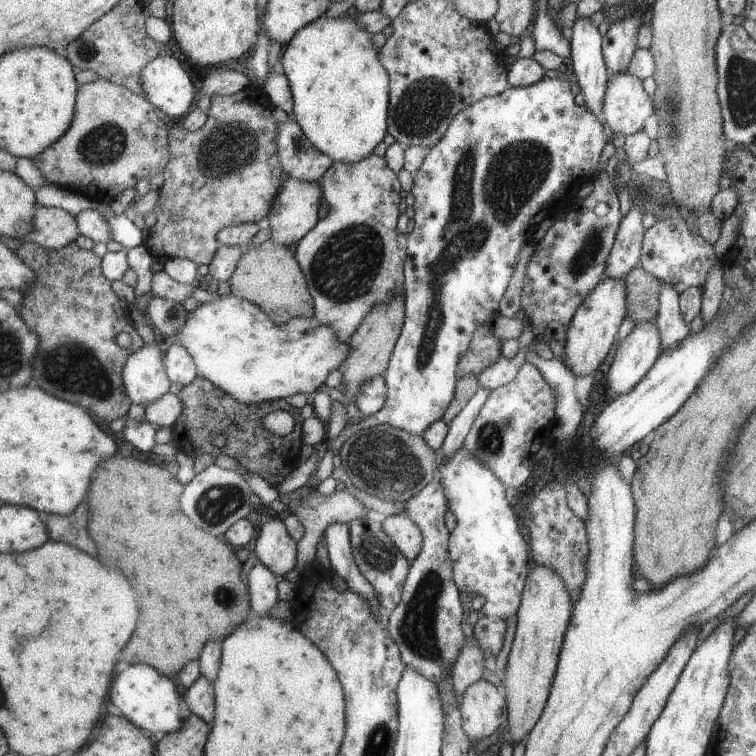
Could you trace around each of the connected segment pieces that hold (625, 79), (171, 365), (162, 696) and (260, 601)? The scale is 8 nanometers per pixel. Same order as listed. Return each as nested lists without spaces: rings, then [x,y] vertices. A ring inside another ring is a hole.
[[[625,70],[608,76],[600,112],[611,134],[626,137],[636,133],[654,110],[641,82]]]
[[[175,340],[168,341],[164,361],[168,377],[175,384],[189,384],[197,376],[193,359]]]
[[[133,664],[118,672],[113,679],[112,688],[109,689],[109,700],[119,708],[119,712],[133,723],[133,726],[150,733],[172,733],[181,726],[179,716],[179,702],[181,696],[173,684],[171,677],[162,675],[148,664]]]
[[[258,560],[248,571],[248,594],[251,613],[266,616],[269,608],[277,601],[277,580],[275,575]]]

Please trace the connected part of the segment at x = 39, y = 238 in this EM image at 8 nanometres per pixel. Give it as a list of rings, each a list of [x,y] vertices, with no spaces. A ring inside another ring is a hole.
[[[39,205],[33,226],[25,240],[48,249],[59,250],[80,235],[76,215],[59,207]]]

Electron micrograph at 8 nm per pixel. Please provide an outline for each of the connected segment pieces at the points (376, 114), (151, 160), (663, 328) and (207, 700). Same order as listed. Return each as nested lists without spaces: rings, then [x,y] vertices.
[[[323,14],[302,26],[283,46],[280,62],[288,78],[294,104],[291,118],[319,152],[330,156],[333,161],[354,163],[367,157],[373,146],[386,135],[388,71],[380,62],[379,53],[371,45],[368,31],[356,23],[355,17],[342,15],[331,18]]]
[[[98,77],[80,86],[76,117],[68,132],[32,161],[49,183],[83,193],[95,201],[110,203],[116,194],[134,187],[141,178],[149,181],[152,176],[162,172],[169,162],[167,128],[163,120],[155,116],[154,106],[143,95],[112,83],[108,78]]]
[[[661,282],[659,292],[659,312],[654,325],[660,336],[660,350],[673,350],[689,332],[689,326],[681,319],[678,307],[678,292]]]
[[[199,675],[185,690],[185,704],[190,713],[196,714],[211,725],[214,715],[214,686]]]

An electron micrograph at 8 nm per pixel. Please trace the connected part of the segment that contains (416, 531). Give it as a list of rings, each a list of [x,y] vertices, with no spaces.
[[[398,514],[385,517],[380,525],[395,543],[397,550],[400,550],[401,554],[411,562],[420,552],[420,546],[423,544],[420,527],[405,515]]]

